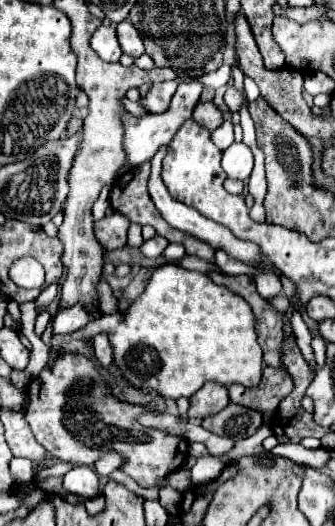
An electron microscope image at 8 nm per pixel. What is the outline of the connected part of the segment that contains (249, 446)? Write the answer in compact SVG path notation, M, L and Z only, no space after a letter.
M261 425L253 437L247 437L247 439L239 441L233 451L229 451L227 455L223 455L223 457L221 457L223 463L231 463L233 459L237 459L237 457L241 457L241 455L261 455L261 453L265 453L265 449L263 449L261 443L263 443L263 439L269 437L269 435L271 435L271 429L269 429L267 425Z

